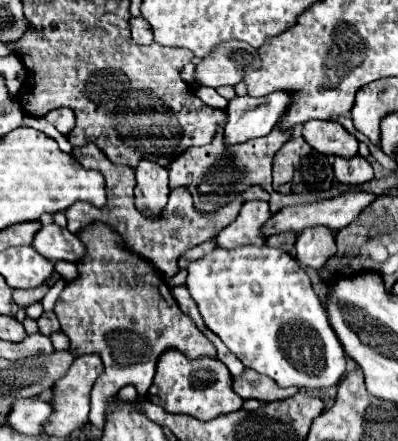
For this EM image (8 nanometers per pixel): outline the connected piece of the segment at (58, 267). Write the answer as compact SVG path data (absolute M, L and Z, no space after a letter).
M55 262L55 272L65 280L65 284L69 284L77 276L77 266L69 262Z

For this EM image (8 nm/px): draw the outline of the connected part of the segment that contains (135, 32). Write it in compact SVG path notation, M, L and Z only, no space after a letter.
M131 18L131 36L137 44L153 44L151 36L151 26L143 18Z

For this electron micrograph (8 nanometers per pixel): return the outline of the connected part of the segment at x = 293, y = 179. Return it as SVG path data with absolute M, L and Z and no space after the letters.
M303 138L283 144L273 160L273 188L281 194L301 192L299 186L325 192L333 184L333 166L327 156L319 156Z

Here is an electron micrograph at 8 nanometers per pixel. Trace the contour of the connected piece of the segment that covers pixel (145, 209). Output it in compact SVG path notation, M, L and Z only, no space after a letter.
M141 160L139 166L135 168L135 174L137 174L137 186L135 186L137 208L149 218L159 216L169 196L167 170L153 160Z

